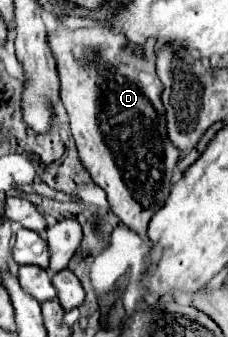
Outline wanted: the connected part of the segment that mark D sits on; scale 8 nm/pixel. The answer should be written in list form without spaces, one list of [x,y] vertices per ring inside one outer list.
[[[59,24],[57,30],[49,36],[49,46],[57,60],[61,100],[71,118],[71,134],[77,142],[83,166],[89,170],[91,178],[107,192],[113,214],[119,216],[131,230],[135,230],[145,240],[145,244],[151,244],[147,236],[147,224],[153,216],[153,210],[159,210],[165,204],[161,194],[169,194],[171,178],[181,156],[179,148],[173,148],[173,144],[169,144],[169,136],[165,132],[165,108],[161,104],[161,80],[155,74],[153,40],[147,42],[147,54],[143,56],[123,36],[113,34],[107,26],[67,30]]]

